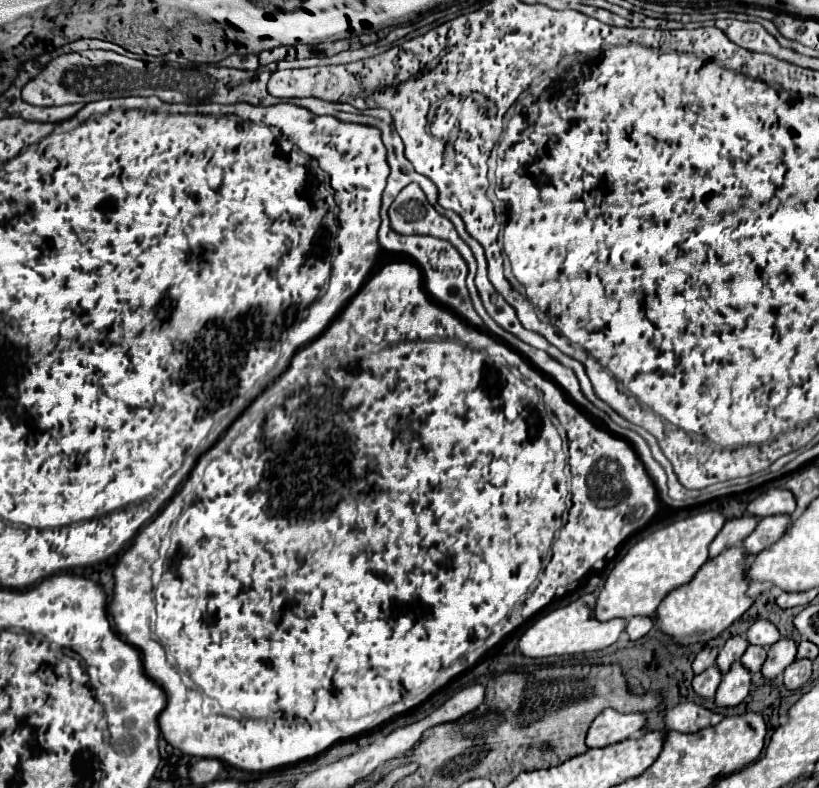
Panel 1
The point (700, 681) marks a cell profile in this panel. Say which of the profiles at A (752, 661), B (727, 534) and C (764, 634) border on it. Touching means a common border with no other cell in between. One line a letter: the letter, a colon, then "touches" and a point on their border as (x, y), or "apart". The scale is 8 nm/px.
A: apart
B: apart
C: apart

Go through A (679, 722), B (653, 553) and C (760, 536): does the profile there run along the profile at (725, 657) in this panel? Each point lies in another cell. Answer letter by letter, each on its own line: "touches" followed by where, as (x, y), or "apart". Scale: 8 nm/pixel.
A: apart
B: apart
C: apart

